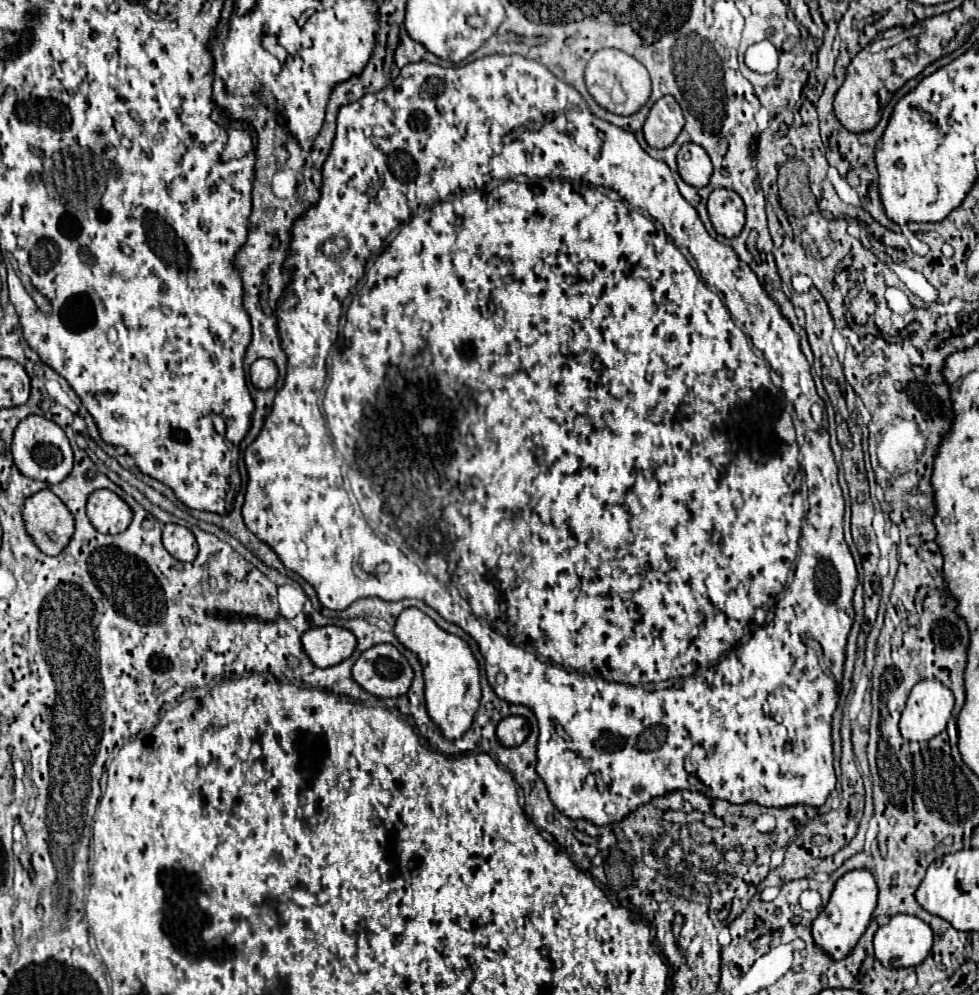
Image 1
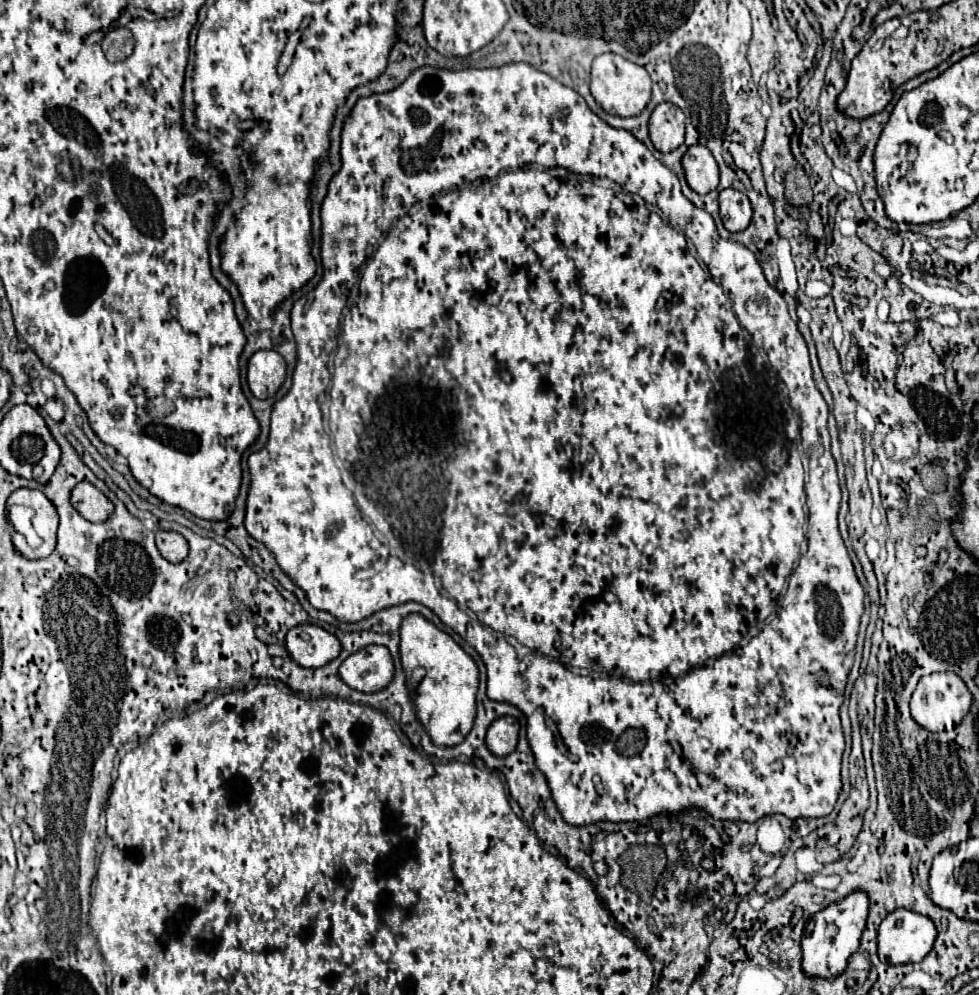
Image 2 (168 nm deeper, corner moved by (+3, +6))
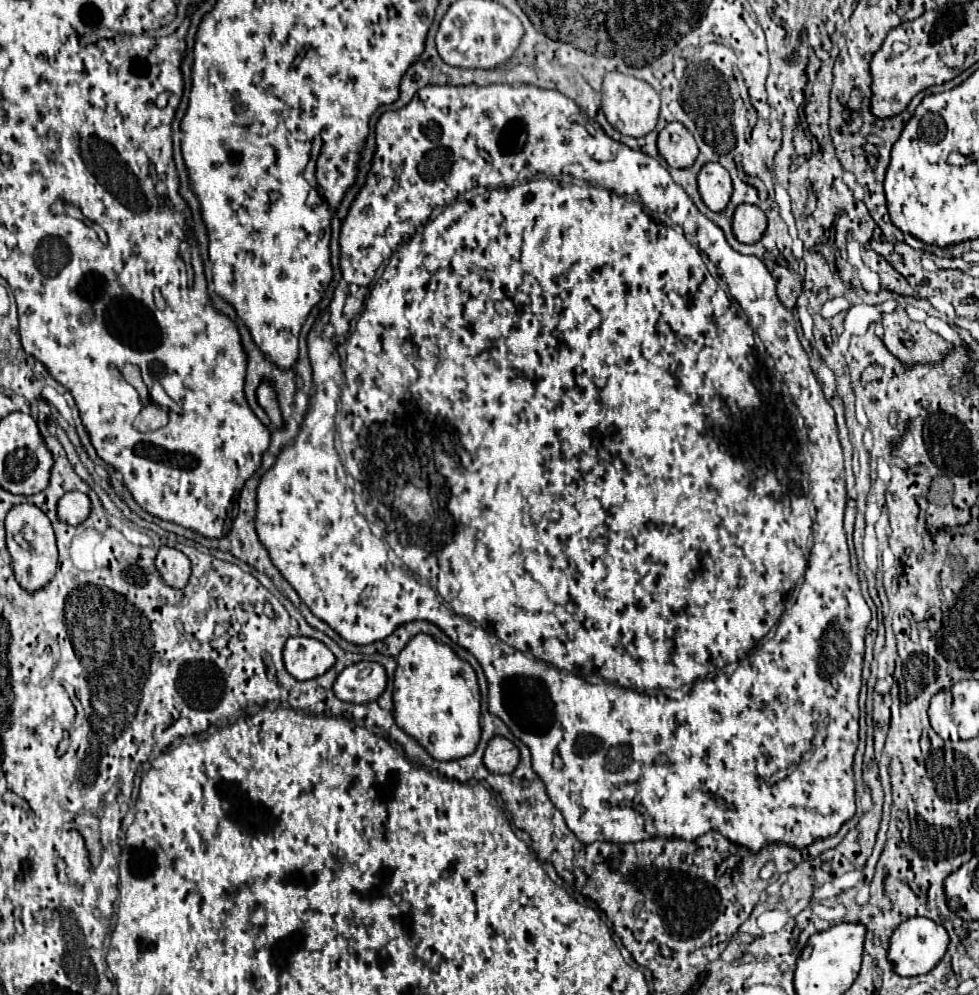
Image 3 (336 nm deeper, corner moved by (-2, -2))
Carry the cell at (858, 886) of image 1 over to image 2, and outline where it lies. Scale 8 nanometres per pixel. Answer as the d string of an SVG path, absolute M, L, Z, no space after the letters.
M851 893L845 899L815 913L807 923L805 937L801 941L801 969L807 977L839 977L847 969L849 957L859 949L859 937L867 921L869 899L865 893Z

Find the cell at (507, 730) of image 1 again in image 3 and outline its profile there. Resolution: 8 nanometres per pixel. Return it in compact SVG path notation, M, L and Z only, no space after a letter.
M494 737L490 739L486 751L484 751L484 765L492 771L492 773L512 773L516 769L520 761L520 751L518 747L506 739L506 737Z

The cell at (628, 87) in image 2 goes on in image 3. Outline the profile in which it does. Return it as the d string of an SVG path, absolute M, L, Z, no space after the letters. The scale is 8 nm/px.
M612 71L602 81L602 111L612 127L616 127L622 135L644 137L656 127L660 109L660 97L656 95L654 87L636 79L632 75L624 75L620 71Z

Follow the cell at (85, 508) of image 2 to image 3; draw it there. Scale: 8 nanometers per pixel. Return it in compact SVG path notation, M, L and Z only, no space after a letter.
M70 491L58 501L58 519L68 525L84 523L90 511L92 511L92 503L88 495L82 491Z

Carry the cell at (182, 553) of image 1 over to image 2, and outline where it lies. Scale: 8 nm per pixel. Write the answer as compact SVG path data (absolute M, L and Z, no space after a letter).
M157 531L155 539L157 539L159 553L169 563L181 563L187 557L187 553L189 553L189 545L187 545L187 541L179 533L173 533L173 531Z

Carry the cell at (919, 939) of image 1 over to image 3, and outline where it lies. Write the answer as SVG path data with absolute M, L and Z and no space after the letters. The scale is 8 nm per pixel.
M912 917L894 929L888 949L888 961L892 963L894 971L902 977L924 975L930 969L934 969L934 965L944 957L946 947L948 947L948 933L942 925L926 917Z

